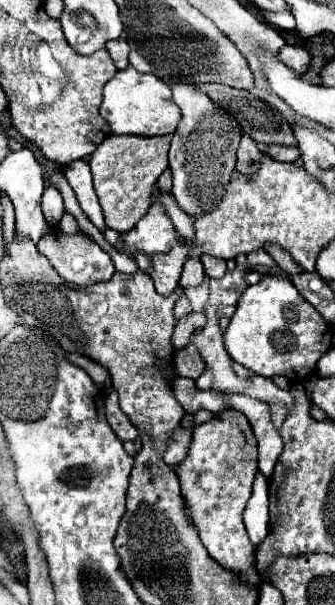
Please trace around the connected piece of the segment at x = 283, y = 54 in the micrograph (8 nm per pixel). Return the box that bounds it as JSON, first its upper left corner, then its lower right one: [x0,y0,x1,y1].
[280,45,310,73]

